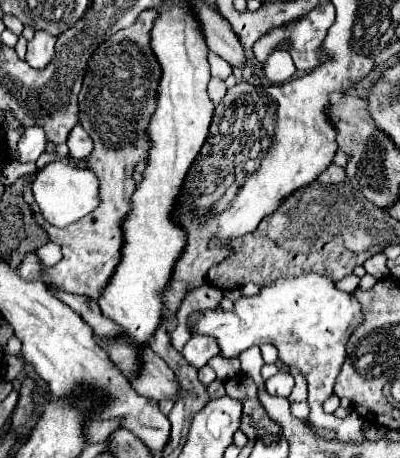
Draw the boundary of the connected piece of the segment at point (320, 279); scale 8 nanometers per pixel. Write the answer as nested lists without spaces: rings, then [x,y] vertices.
[[[306,273],[294,279],[278,279],[264,285],[254,297],[240,297],[232,311],[206,309],[200,321],[194,325],[192,333],[212,335],[218,339],[222,355],[232,359],[238,357],[252,345],[270,343],[280,351],[280,359],[296,367],[308,383],[307,402],[310,417],[316,427],[330,427],[338,431],[338,441],[364,441],[358,433],[364,419],[353,411],[345,419],[336,419],[322,411],[322,403],[334,393],[336,377],[340,375],[342,363],[346,359],[346,343],[352,331],[362,323],[362,303],[354,293],[340,291],[336,281],[320,273]]]

